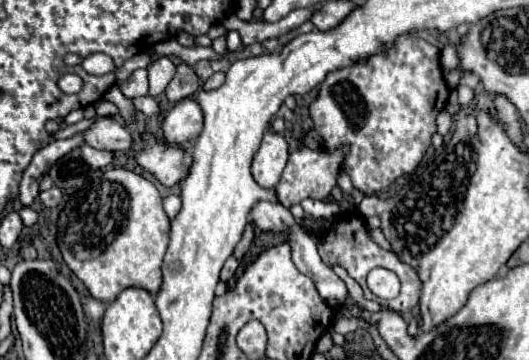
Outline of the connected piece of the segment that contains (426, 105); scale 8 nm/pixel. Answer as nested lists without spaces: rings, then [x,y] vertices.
[[[404,35],[394,45],[394,51],[386,51],[386,55],[374,55],[364,65],[350,65],[326,75],[320,85],[318,97],[310,103],[310,119],[314,121],[316,133],[322,137],[322,149],[332,153],[340,147],[348,147],[344,155],[342,169],[350,175],[354,187],[364,195],[374,195],[386,189],[400,175],[412,173],[426,149],[432,143],[432,135],[436,133],[436,117],[446,107],[450,89],[444,79],[444,71],[440,67],[440,49],[426,39]]]

